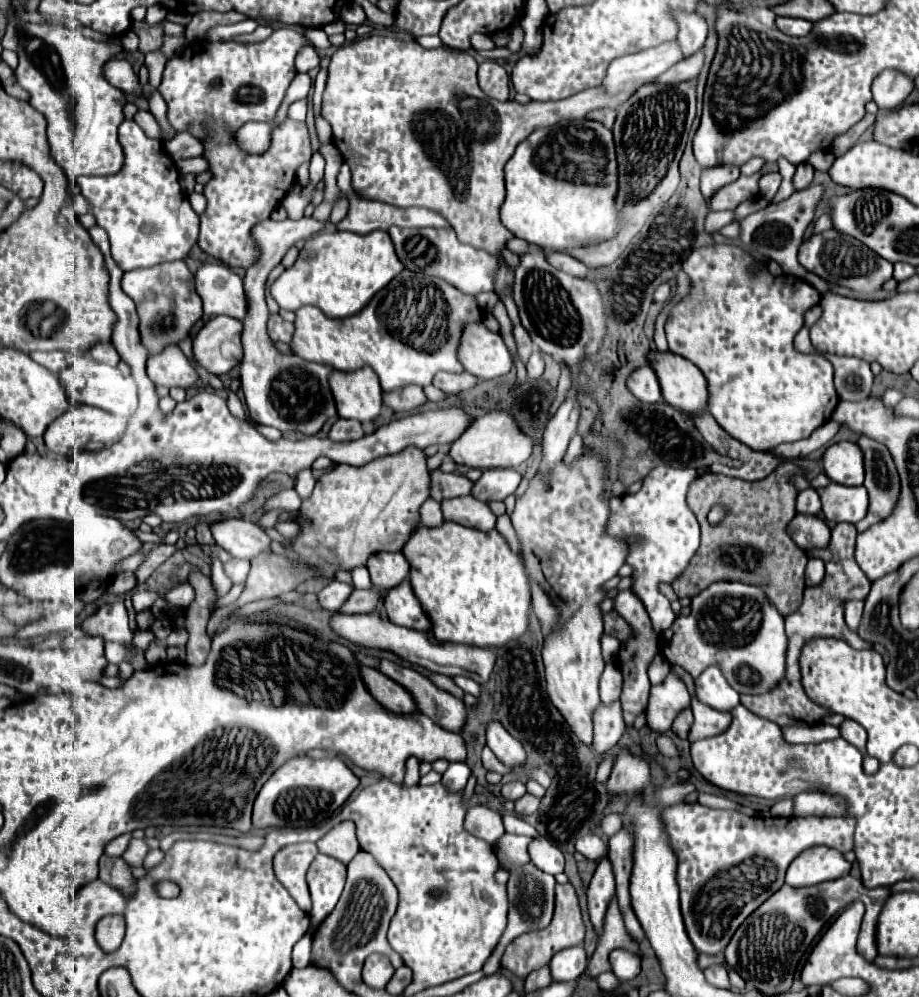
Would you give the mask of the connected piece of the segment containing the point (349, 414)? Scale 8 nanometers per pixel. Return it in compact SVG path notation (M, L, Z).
M357 369L353 373L333 371L331 389L339 417L355 421L373 421L381 413L383 391L373 369Z

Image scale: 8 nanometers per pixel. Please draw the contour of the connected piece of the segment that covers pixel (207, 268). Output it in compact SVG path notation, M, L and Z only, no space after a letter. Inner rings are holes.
M205 261L193 275L195 289L203 299L205 317L245 317L243 281L221 261Z

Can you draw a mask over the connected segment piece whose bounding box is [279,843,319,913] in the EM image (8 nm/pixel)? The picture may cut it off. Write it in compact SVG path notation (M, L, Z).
M297 843L297 845L285 847L285 875L279 881L283 883L283 887L291 893L291 897L297 901L297 905L305 913L309 913L312 908L305 875L317 853L319 851L315 843Z

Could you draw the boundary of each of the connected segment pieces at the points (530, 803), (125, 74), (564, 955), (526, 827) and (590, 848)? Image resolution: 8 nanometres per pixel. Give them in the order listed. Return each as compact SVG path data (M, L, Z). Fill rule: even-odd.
M525 793L521 799L515 801L515 813L517 815L531 815L531 813L535 813L539 809L539 801L541 801L539 797Z
M111 59L105 63L105 77L109 79L111 85L125 93L139 93L139 81L137 75L133 73L131 65L125 59Z
M577 945L577 947L567 947L559 953L553 955L549 969L553 973L553 981L573 981L577 979L587 967L587 951Z
M501 811L501 813L503 813L503 825L505 825L505 831L507 831L507 833L529 835L529 837L533 837L533 839L537 839L537 837L540 836L539 831L537 831L533 825L525 823L521 817L517 817L517 815L513 815L513 813L507 813L507 811Z
M587 835L577 841L577 851L591 861L601 861L607 857L607 843L597 835Z

